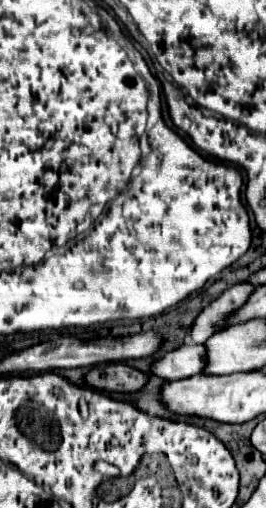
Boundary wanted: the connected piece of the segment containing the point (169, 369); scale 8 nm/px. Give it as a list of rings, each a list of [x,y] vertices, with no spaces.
[[[186,342],[180,348],[162,356],[160,360],[154,360],[150,364],[150,374],[162,380],[182,380],[202,372],[204,356],[206,356],[206,350],[202,344]]]

